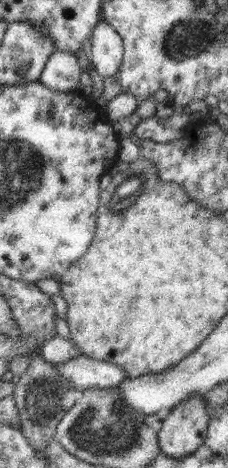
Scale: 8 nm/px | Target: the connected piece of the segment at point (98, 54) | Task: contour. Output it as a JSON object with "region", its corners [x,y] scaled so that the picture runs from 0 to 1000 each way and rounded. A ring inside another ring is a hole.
{"region":[[[443,43],[399,73],[390,90],[390,126],[456,171],[500,165],[531,145],[544,115],[544,92],[518,68]]]}

